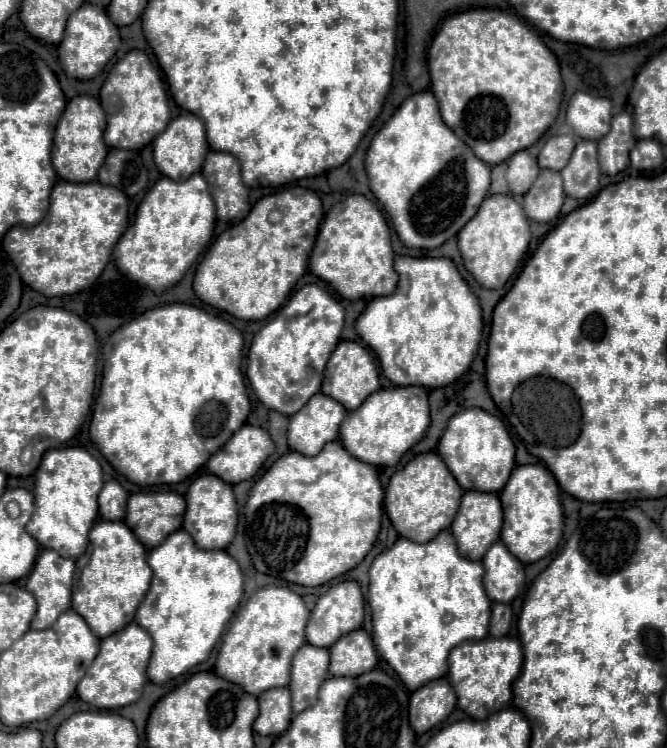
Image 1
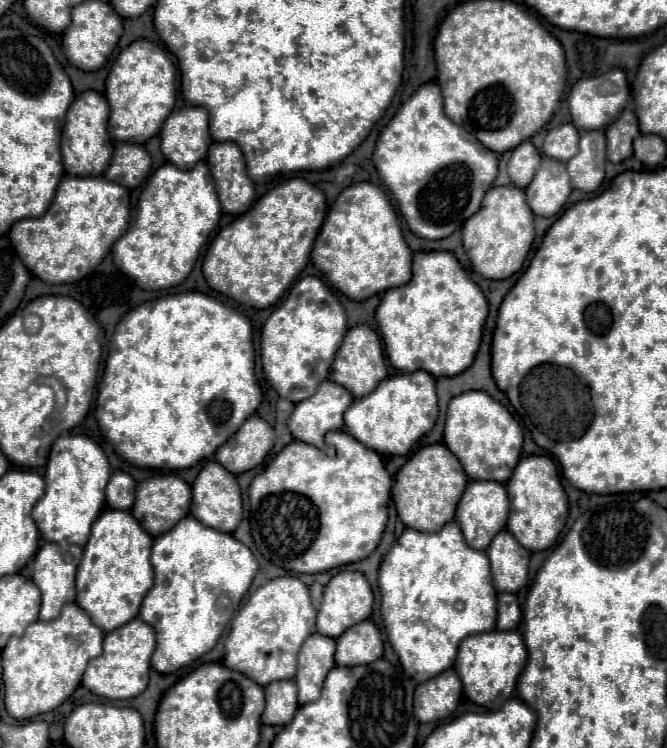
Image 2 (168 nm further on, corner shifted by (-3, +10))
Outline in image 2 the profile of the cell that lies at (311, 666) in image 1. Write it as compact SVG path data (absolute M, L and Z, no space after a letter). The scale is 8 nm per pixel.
M311 634L299 652L297 666L297 688L299 688L299 704L307 704L321 696L321 686L327 672L335 666L335 640L321 634Z

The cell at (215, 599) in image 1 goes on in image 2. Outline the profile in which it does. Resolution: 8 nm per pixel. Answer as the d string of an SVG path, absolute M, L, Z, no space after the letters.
M185 516L169 532L155 538L151 564L155 570L155 584L141 604L139 618L145 620L145 624L153 626L157 636L157 648L151 656L151 666L161 674L171 674L195 662L217 644L229 620L237 612L241 598L249 590L259 566L253 552L245 544L227 532L217 532L215 528L203 526L193 516Z

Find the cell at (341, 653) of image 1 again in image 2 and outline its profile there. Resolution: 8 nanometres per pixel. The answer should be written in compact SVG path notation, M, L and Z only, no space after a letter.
M371 620L355 624L343 636L337 638L337 652L335 652L337 666L371 664L381 656L383 656L381 632Z

